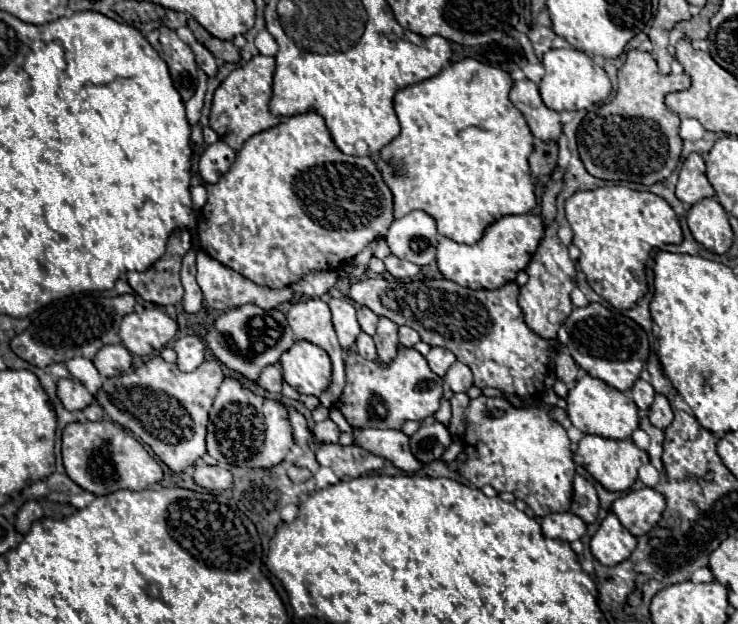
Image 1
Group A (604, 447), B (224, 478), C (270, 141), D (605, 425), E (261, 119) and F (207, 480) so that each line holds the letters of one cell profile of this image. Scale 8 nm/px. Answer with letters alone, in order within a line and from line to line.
A
B F
C
D
E

